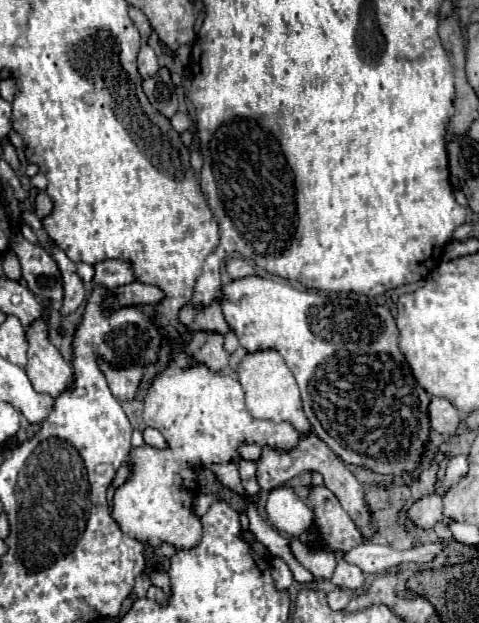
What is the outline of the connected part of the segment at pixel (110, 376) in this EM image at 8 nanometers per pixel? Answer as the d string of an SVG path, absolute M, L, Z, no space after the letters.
M98 360L100 368L108 380L108 386L112 390L112 394L120 400L132 400L138 388L138 382L142 378L142 368L140 366L124 366L124 368L116 368L104 360Z

